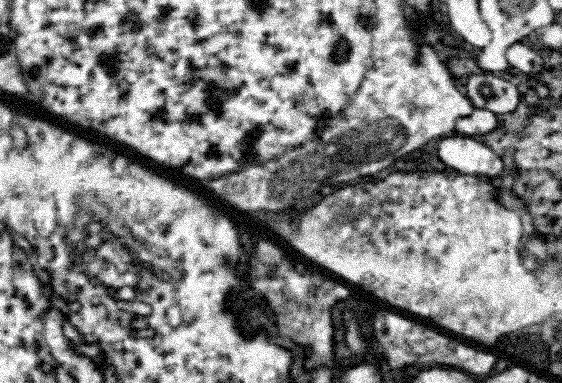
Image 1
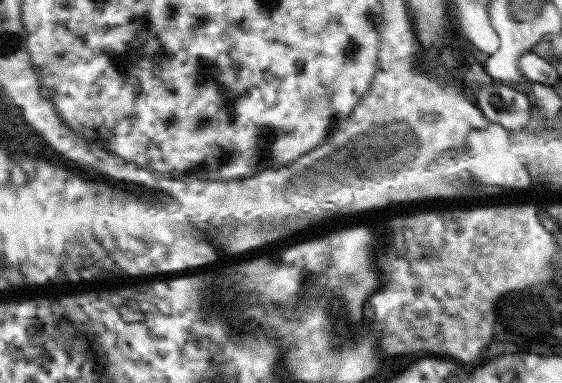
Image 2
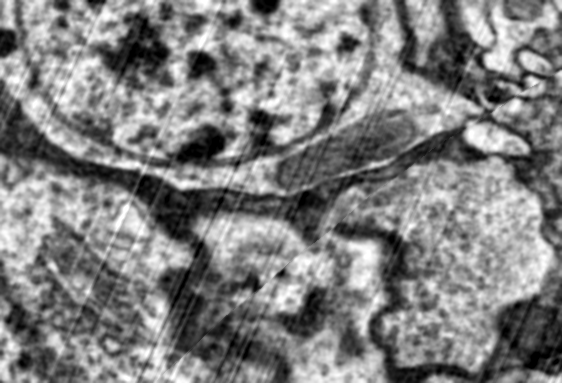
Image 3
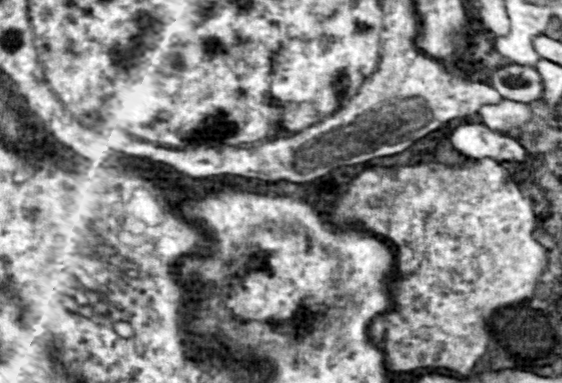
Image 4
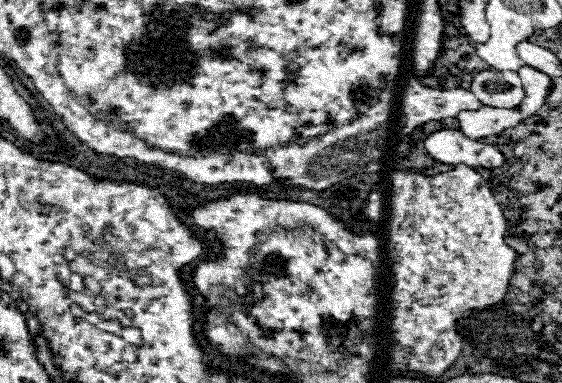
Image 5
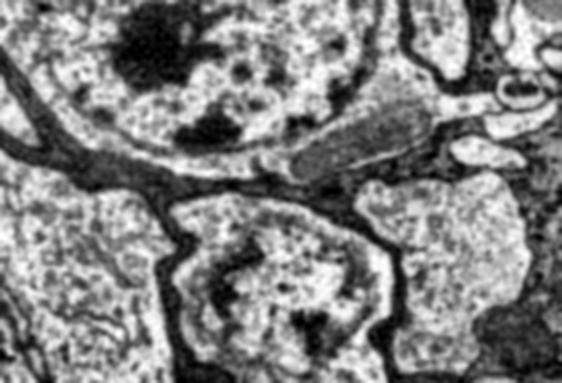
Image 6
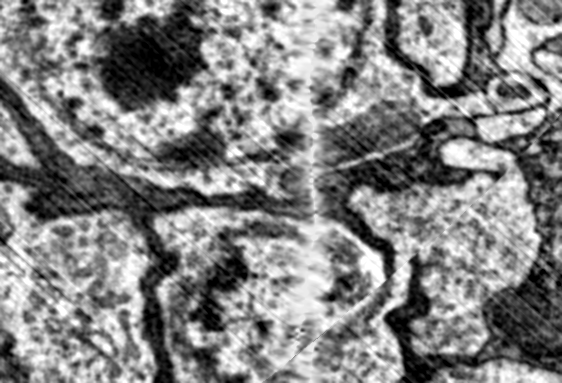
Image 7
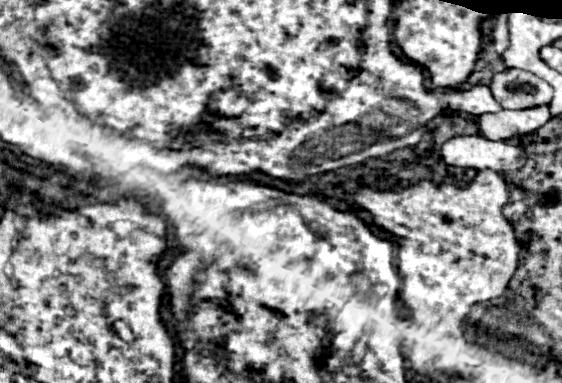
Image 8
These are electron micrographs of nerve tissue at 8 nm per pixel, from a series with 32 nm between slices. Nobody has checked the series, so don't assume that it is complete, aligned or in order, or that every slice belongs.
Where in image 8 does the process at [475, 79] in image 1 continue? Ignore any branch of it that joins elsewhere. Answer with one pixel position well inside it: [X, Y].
[517, 90]

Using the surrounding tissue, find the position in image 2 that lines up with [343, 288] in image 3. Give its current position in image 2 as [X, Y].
[336, 271]

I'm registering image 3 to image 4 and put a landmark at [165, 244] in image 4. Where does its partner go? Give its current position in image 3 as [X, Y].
[152, 259]

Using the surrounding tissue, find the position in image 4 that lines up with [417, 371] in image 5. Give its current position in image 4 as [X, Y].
[447, 367]

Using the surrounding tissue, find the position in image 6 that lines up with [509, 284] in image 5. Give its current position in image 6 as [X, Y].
[530, 285]

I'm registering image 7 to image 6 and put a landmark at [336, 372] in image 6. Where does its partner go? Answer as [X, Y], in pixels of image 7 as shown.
[348, 356]

